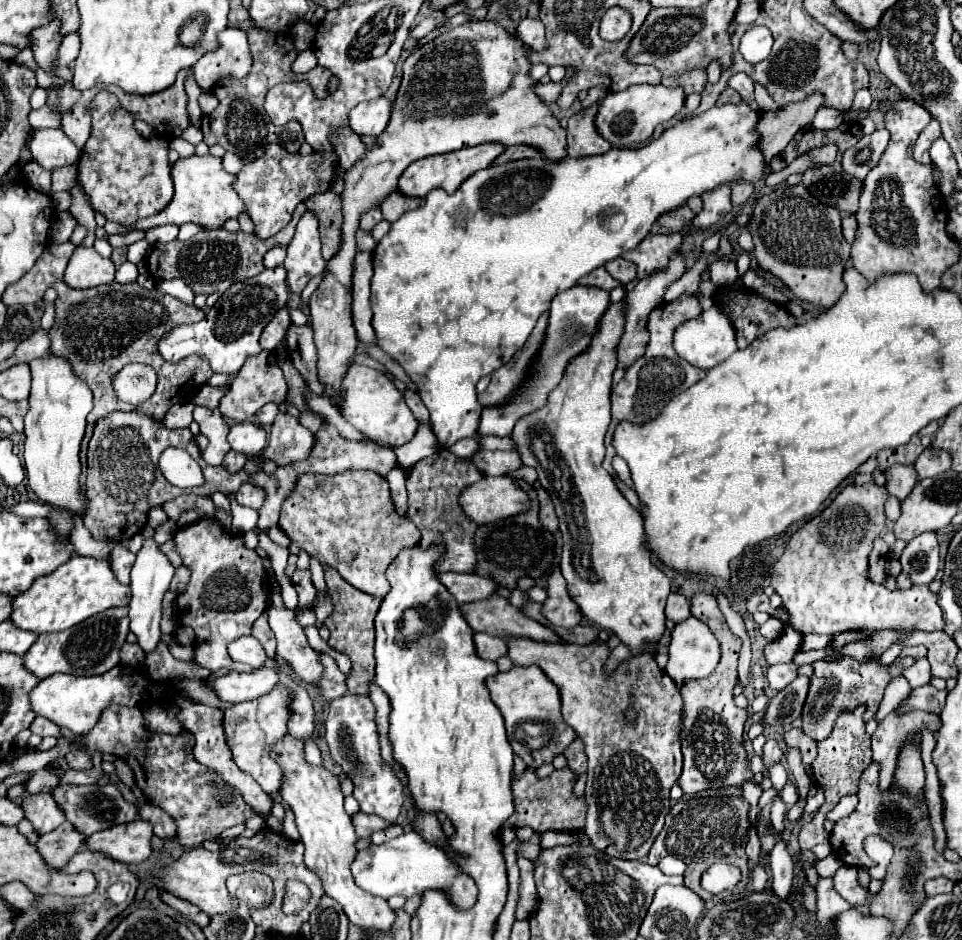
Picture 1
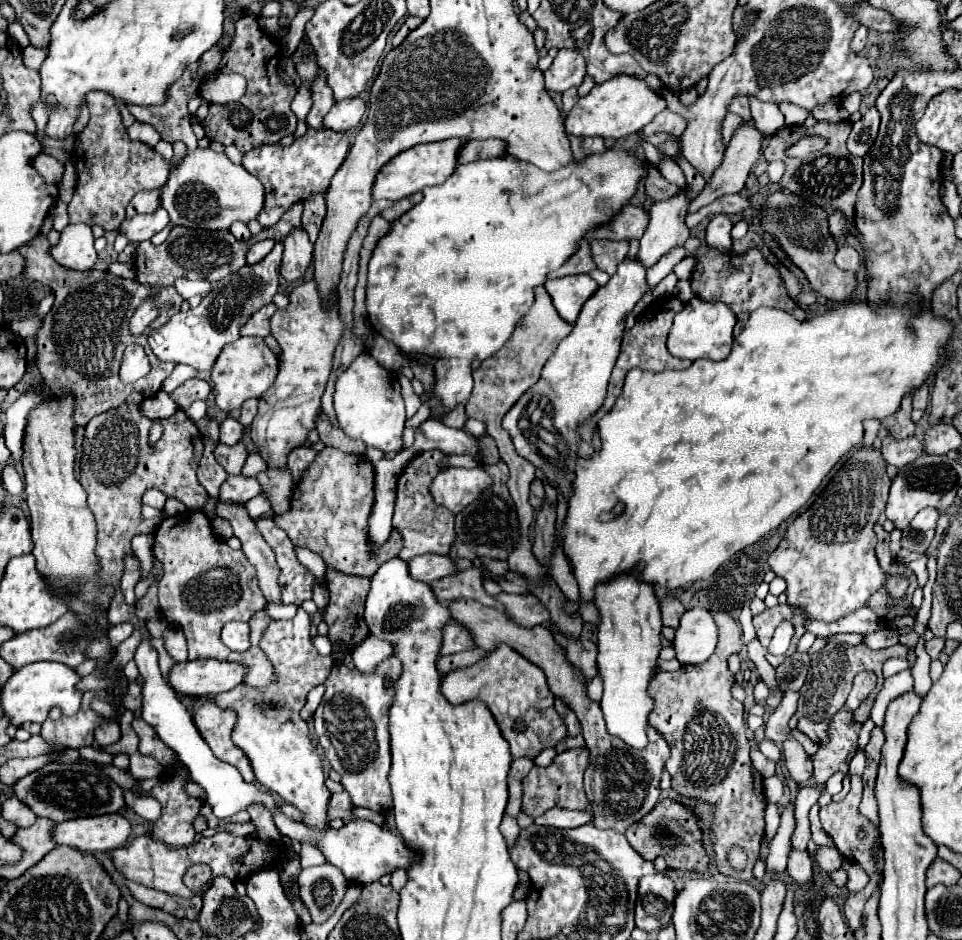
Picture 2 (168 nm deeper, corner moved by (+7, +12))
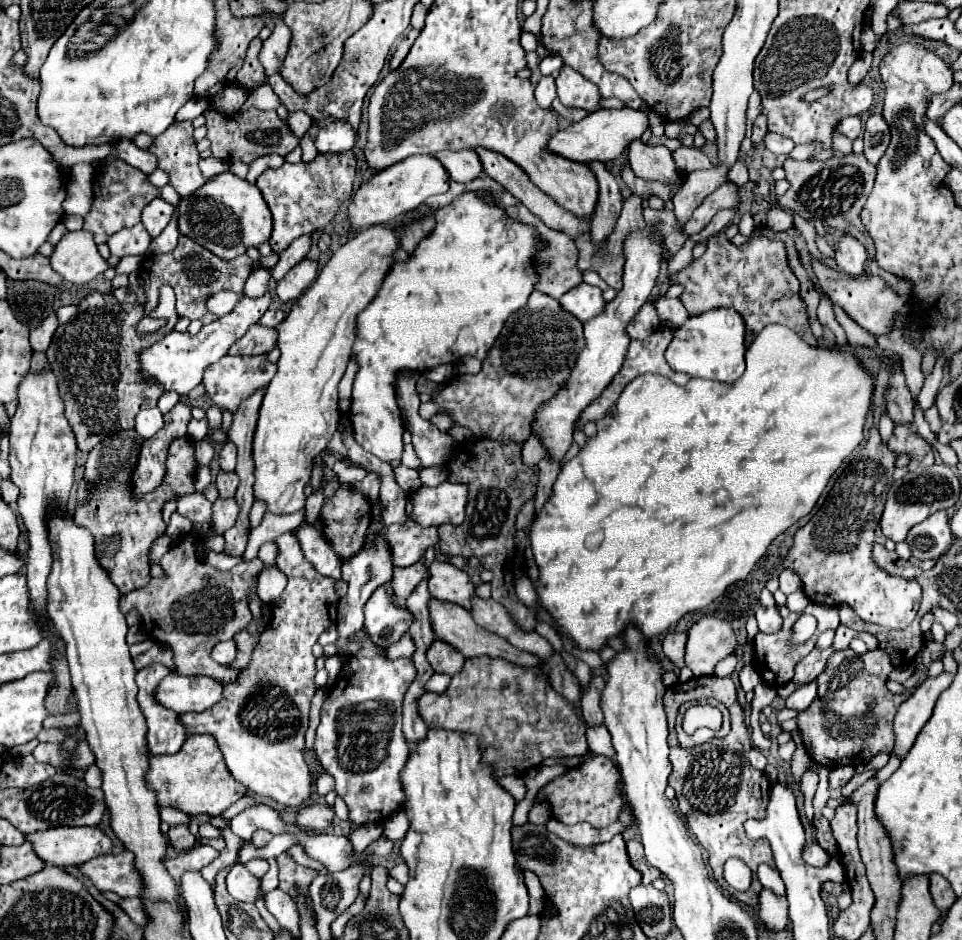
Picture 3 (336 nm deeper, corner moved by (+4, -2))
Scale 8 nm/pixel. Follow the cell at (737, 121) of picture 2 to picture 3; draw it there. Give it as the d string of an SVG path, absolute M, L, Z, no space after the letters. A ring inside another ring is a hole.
M754 90L754 94L750 96L746 112L746 138L751 137L754 120L756 120L760 114L762 114L762 102L760 102L758 90Z

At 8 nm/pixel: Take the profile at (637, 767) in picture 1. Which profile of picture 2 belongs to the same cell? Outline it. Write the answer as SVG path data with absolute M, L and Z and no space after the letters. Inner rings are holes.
M457 600L451 606L451 614L457 622L467 624L471 630L475 642L483 650L495 650L499 644L511 646L515 652L525 656L529 662L539 666L545 676L549 690L561 698L579 718L581 728L583 728L583 738L585 738L585 748L591 752L591 786L587 790L587 800L591 804L591 814L593 814L593 826L597 828L613 828L619 834L625 834L627 828L635 822L639 822L647 812L655 808L659 802L659 778L665 768L665 762L669 760L669 744L663 740L663 736L647 726L647 748L627 748L623 740L617 736L611 736L605 728L603 712L597 702L593 702L587 696L585 690L585 680L575 668L563 648L555 642L553 634L545 626L535 626L535 628L523 628L515 624L505 612L497 612L495 608L481 606L479 602L473 600Z

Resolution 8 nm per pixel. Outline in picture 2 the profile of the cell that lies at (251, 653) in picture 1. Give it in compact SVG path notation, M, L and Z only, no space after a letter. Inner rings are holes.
M227 622L221 630L221 640L227 648L235 652L245 652L251 646L249 624L247 622Z

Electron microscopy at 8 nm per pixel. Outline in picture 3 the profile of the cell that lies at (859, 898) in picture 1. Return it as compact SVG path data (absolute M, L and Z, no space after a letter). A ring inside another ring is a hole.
M812 842L812 844L806 844L806 846L804 846L804 850L802 850L802 860L804 860L806 864L810 864L810 866L822 868L822 866L828 864L830 856L828 856L828 852L826 852L824 848L820 848L816 842Z

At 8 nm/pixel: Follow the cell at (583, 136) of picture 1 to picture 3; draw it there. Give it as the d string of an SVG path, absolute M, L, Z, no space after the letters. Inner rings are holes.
M592 162L590 170L596 174L598 184L600 184L600 200L598 200L598 208L594 212L592 228L590 228L592 242L596 246L600 246L600 242L604 242L614 232L614 226L620 216L624 200L620 196L614 176L606 170L606 166L602 162Z

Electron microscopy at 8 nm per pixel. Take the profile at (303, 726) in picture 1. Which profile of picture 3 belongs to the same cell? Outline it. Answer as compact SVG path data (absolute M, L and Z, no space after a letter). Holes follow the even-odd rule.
M184 536L180 544L172 546L160 558L160 566L164 578L154 578L142 590L134 590L120 598L122 614L128 614L130 610L140 612L148 634L174 652L174 664L180 674L204 674L222 682L234 682L240 670L216 664L210 658L210 650L218 640L230 640L252 620L246 594L256 586L256 576L264 568L262 562L254 558L252 562L246 562L246 568L232 568L228 576L218 576L218 570L196 556L194 536Z

